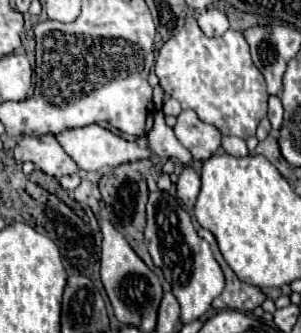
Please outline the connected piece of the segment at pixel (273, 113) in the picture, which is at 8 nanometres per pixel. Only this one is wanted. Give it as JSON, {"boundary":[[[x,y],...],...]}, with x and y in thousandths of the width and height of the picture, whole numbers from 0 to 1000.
{"boundary":[[[897,288],[897,300],[890,300],[890,354],[897,354],[904,384],[930,390],[930,372],[937,372],[937,312],[930,312],[924,288]]]}

